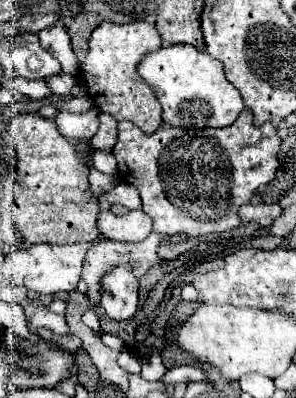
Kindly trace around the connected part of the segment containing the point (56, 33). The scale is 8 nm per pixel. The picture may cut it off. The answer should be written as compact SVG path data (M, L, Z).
M56 22L52 28L38 32L38 38L40 38L42 48L48 50L60 62L64 74L76 74L78 58L70 46L70 36L62 22Z

